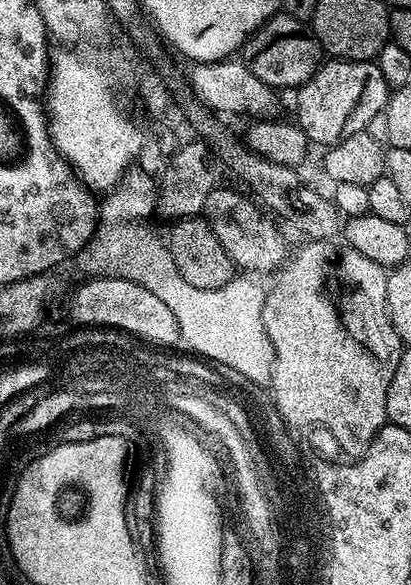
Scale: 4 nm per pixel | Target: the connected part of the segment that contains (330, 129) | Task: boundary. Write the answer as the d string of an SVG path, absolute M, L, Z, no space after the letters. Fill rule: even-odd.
M330 59L319 65L318 70L297 90L298 117L296 123L304 131L307 142L314 141L321 147L337 145L343 137L365 126L378 112L385 110L388 86L380 67L373 60L348 61ZM366 89L374 89L374 105L365 97Z

